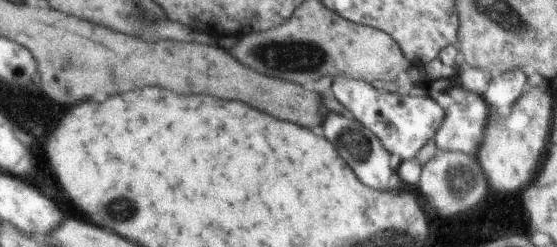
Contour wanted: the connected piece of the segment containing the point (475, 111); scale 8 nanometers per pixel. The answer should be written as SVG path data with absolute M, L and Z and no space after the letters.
M455 86L446 89L450 91L452 102L435 129L433 138L436 149L474 155L489 118L488 107L478 94Z

